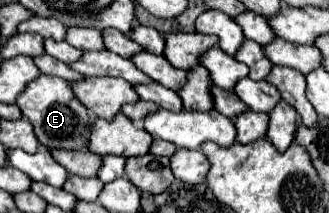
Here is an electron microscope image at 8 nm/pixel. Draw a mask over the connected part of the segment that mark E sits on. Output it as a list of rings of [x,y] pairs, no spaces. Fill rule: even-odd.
[[[39,75],[37,81],[29,83],[21,97],[17,97],[17,107],[21,113],[31,121],[35,135],[41,145],[53,147],[53,149],[81,149],[87,151],[87,137],[89,137],[89,125],[91,115],[87,109],[75,99],[69,83],[59,77]]]

